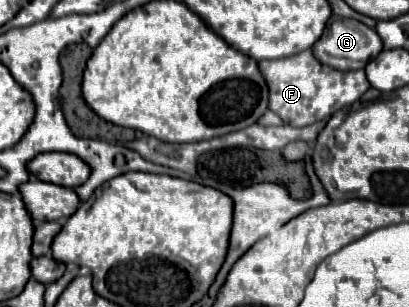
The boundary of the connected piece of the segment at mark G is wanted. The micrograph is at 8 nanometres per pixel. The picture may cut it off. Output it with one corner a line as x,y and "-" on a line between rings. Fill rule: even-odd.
340,18
332,20
326,26
322,38
314,44
312,52
324,66
330,66
334,70
360,70
366,66
366,62
374,60
382,52
382,40
366,24
352,18

